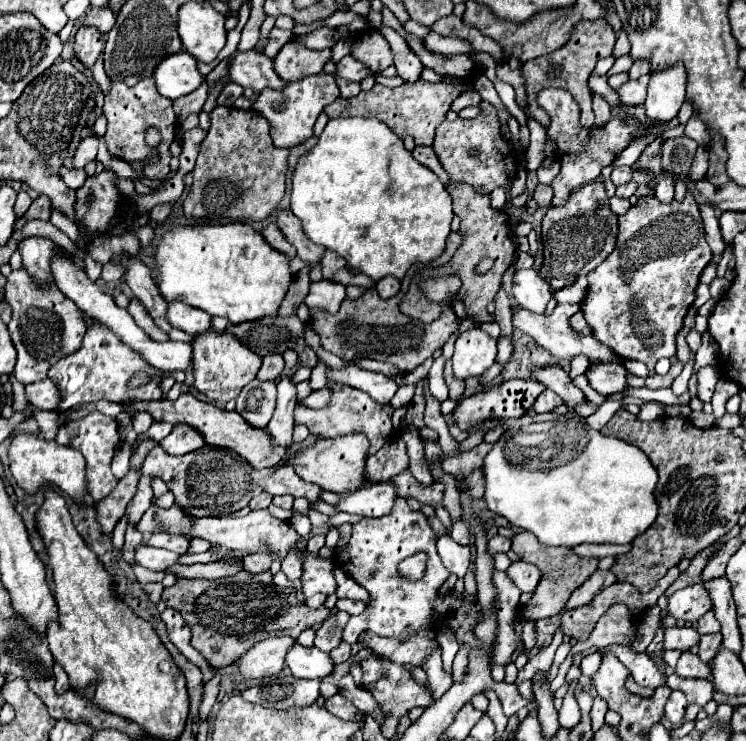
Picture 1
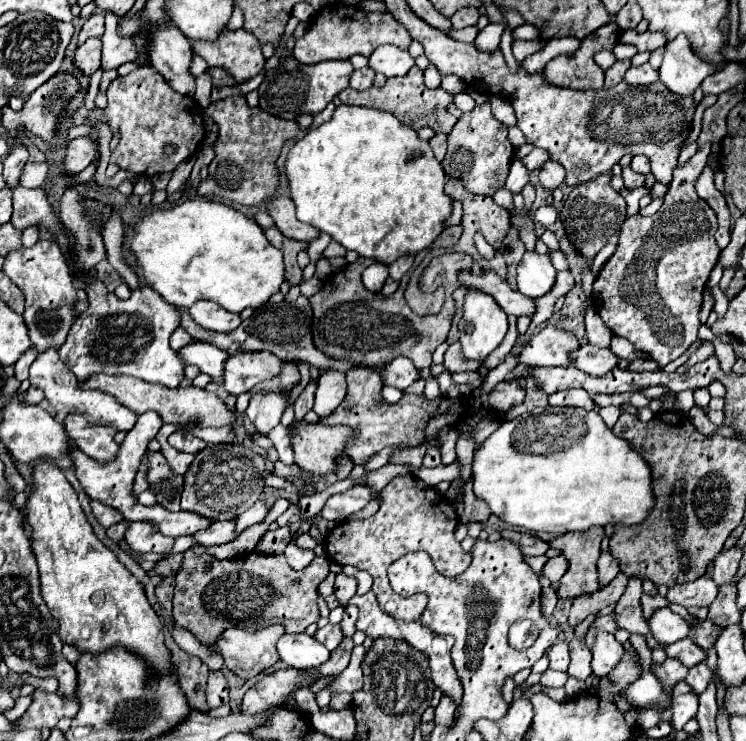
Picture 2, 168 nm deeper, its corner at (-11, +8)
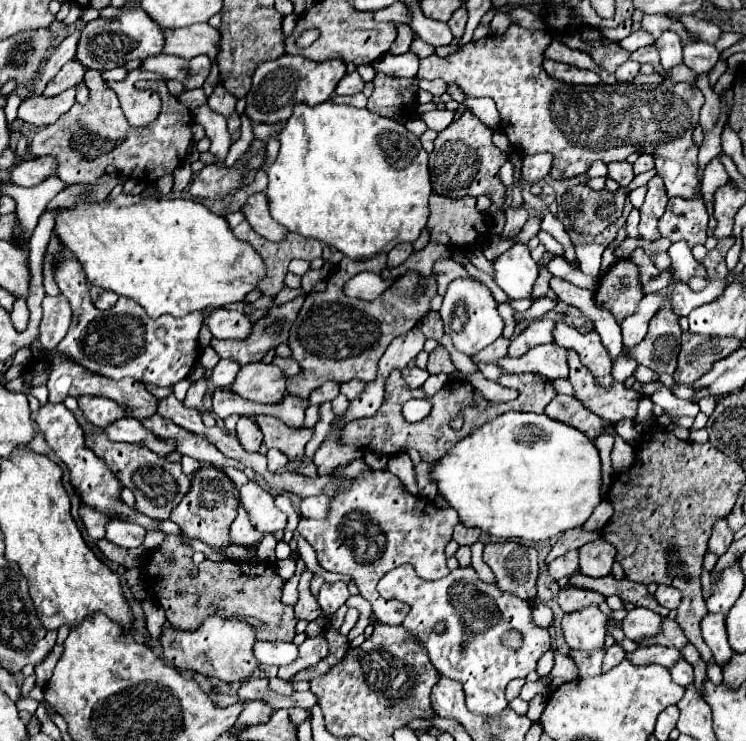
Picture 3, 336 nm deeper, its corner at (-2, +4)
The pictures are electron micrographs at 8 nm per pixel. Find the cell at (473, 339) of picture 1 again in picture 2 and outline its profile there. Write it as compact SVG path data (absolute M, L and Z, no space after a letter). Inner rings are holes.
M470 288L464 296L464 314L458 322L458 330L464 356L484 360L504 340L508 316L490 294Z

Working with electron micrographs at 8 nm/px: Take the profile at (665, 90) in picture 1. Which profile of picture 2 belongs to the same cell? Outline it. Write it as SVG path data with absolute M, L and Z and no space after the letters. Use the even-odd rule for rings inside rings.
M676 36L674 40L668 40L666 54L658 72L668 90L678 96L690 96L704 78L716 74L718 70L720 68L716 68L716 64L698 60L686 36Z

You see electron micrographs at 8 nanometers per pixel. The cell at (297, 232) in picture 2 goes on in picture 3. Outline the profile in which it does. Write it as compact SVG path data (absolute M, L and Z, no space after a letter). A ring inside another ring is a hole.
M251 194L241 210L243 210L247 222L255 228L255 232L265 236L267 240L277 242L277 240L283 240L287 236L287 228L283 228L281 224L277 224L271 218L269 202L267 202L265 194Z

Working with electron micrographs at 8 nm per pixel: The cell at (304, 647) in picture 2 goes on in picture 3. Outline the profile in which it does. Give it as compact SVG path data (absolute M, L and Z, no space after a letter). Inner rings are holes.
M255 642L255 658L267 666L287 666L297 660L299 648L293 642Z

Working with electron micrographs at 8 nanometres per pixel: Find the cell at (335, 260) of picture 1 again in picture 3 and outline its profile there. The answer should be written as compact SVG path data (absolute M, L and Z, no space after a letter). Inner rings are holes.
M243 222L233 228L235 236L249 242L267 264L267 278L259 282L259 290L267 296L277 296L285 288L285 276L288 273L289 262L293 258L303 258L307 262L321 258L323 246L315 238L305 238L299 234L287 234L281 242L271 242L259 236L251 224Z

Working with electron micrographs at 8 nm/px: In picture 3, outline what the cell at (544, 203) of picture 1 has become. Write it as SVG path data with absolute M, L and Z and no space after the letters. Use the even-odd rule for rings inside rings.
M547 152L535 154L535 156L525 156L523 168L521 168L521 176L529 184L535 184L535 182L543 180L551 172L551 162L553 162L553 156L547 154Z

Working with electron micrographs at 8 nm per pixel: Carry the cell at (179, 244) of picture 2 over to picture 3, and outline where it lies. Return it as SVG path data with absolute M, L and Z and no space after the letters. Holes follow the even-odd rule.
M119 194L111 202L79 202L57 214L55 234L83 264L91 284L133 298L151 318L243 302L267 276L263 258L251 244L233 236L223 216L187 198Z

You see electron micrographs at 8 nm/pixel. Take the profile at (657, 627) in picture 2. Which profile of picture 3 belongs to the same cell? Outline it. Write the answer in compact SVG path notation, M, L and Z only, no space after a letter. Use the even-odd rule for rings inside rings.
M633 608L623 620L623 632L627 638L639 642L661 634L661 616L647 608Z

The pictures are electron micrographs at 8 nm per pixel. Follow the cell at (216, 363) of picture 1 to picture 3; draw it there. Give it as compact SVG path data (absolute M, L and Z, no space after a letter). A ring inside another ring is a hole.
M251 362L251 364L241 366L229 390L233 390L235 394L247 400L275 404L285 394L285 376L275 364Z

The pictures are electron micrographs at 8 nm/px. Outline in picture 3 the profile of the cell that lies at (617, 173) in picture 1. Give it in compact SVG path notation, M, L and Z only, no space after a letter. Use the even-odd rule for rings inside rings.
M639 154L639 158L637 158L635 164L633 164L635 174L647 172L647 170L651 170L651 168L653 168L653 156L649 156L649 154Z

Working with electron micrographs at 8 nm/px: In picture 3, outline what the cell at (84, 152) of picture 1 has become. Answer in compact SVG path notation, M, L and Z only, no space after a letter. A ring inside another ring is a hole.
M43 156L33 160L19 160L11 170L11 182L17 186L37 186L57 170L55 156Z

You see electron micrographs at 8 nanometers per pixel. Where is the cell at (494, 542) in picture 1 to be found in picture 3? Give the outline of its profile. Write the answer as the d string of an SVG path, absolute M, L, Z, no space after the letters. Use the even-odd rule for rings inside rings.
M403 564L389 570L379 580L377 590L387 600L407 602L411 606L411 612L403 620L405 630L425 646L439 674L463 684L465 704L473 714L497 716L505 710L507 682L525 678L535 670L537 660L551 648L549 632L533 622L531 604L501 590L497 582L483 582L473 566L459 566L445 578L429 582L423 580L411 564ZM437 624L445 624L445 632L435 632ZM509 628L517 628L523 634L523 646L519 650L501 646L501 636Z

